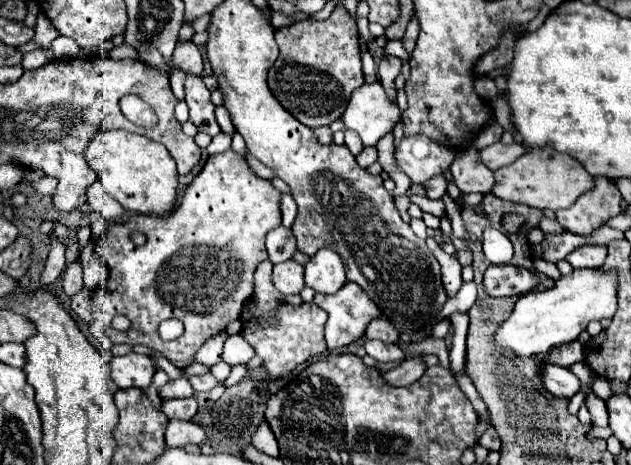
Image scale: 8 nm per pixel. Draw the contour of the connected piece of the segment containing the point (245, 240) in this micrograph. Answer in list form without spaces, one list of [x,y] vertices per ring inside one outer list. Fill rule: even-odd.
[[[227,150],[227,152],[223,152],[223,154],[217,154],[217,156],[211,156],[211,158],[205,162],[203,170],[201,170],[201,172],[193,178],[193,182],[187,186],[181,204],[179,204],[169,216],[133,216],[129,222],[113,222],[113,224],[107,226],[103,238],[97,240],[97,252],[101,252],[103,260],[105,260],[105,264],[107,264],[107,268],[109,268],[109,278],[107,278],[107,282],[105,282],[103,286],[99,286],[99,288],[93,290],[91,312],[93,312],[93,316],[95,316],[95,322],[93,322],[93,326],[91,326],[91,334],[97,336],[97,338],[103,334],[103,336],[107,336],[113,344],[131,344],[131,346],[143,344],[143,346],[147,346],[147,348],[159,352],[161,356],[165,356],[165,358],[167,358],[171,364],[175,364],[177,368],[187,368],[187,366],[191,366],[191,364],[195,362],[197,350],[199,350],[211,336],[223,332],[223,328],[225,328],[227,322],[239,318],[243,302],[249,300],[251,294],[253,294],[253,272],[255,272],[257,264],[267,258],[267,252],[265,252],[265,234],[267,234],[271,228],[277,228],[279,224],[281,224],[279,192],[273,188],[273,184],[271,184],[269,180],[263,180],[263,178],[255,176],[255,172],[247,166],[245,156],[239,156],[239,154],[231,152],[231,150]],[[133,232],[143,232],[143,234],[147,236],[147,242],[145,242],[143,246],[135,246],[135,244],[131,242],[131,234],[133,234]],[[117,314],[127,316],[127,318],[131,320],[131,328],[129,328],[127,332],[119,332],[119,330],[113,328],[113,318],[115,318]],[[167,318],[179,318],[179,320],[185,324],[185,334],[183,334],[181,338],[171,340],[171,342],[161,340],[157,328],[159,328],[159,324],[161,324],[163,320],[167,320]]]

